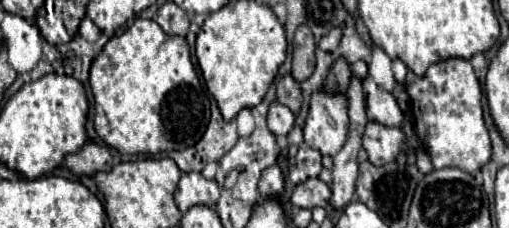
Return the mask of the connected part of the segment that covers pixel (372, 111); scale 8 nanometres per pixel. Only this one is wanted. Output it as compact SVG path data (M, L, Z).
M367 77L363 81L363 93L365 93L369 121L377 121L385 127L401 127L403 125L405 117L397 105L395 97L387 91L381 91L371 77Z

